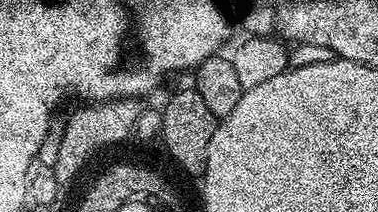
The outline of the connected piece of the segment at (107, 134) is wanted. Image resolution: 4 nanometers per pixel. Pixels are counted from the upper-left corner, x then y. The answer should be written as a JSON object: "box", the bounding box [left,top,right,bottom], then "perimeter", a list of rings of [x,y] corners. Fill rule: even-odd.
{"box":[52,99,143,187],"perimeter":[[[136,99],[95,102],[78,108],[80,109],[65,120],[58,161],[52,170],[55,182],[62,187],[77,175],[90,155],[104,147],[130,139],[135,123],[143,111],[141,102]]]}

